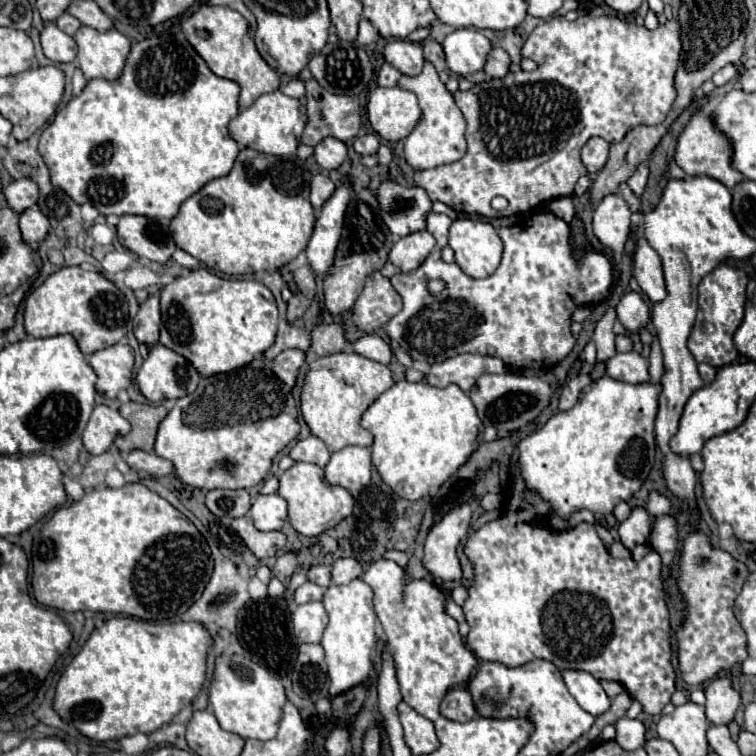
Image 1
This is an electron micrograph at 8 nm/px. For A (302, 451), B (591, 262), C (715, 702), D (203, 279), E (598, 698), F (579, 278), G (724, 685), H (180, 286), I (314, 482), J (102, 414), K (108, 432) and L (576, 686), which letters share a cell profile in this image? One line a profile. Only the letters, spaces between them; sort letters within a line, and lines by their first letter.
A
B F
C G
D H
E L
I
J K

